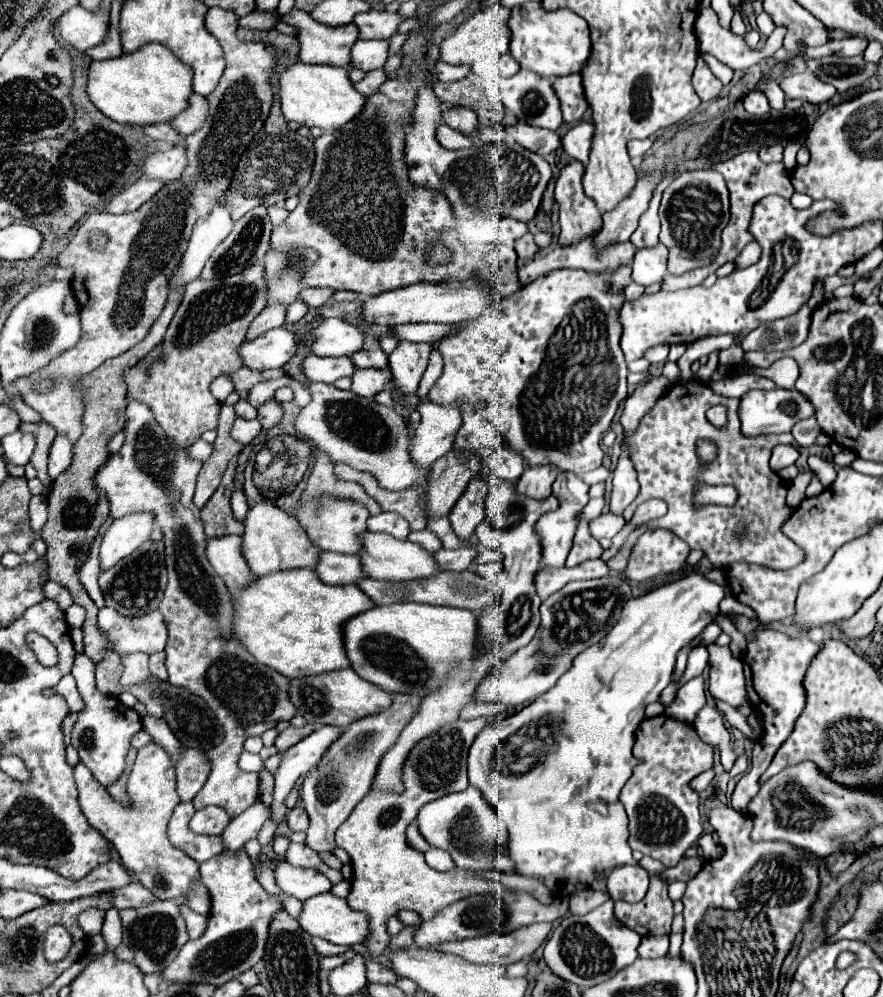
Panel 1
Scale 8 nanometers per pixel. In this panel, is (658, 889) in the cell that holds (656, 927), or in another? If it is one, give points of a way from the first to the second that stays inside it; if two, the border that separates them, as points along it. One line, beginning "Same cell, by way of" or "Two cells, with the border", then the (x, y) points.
Same cell, by way of (654, 907)

